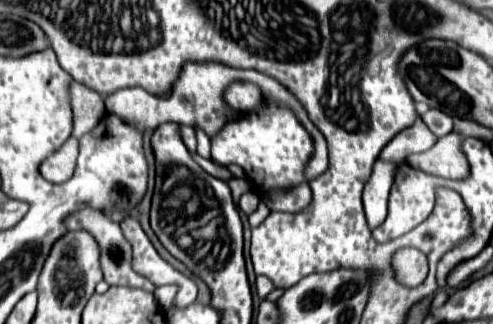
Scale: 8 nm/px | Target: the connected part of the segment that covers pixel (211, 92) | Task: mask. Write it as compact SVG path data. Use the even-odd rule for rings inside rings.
M186 63L178 83L174 85L174 91L168 99L156 99L154 95L146 93L140 87L128 87L128 89L120 89L114 95L106 97L106 111L118 115L122 121L130 123L134 129L138 129L140 133L146 133L148 129L156 129L156 125L162 125L166 121L176 121L182 125L190 125L190 127L198 127L196 129L196 137L198 137L198 155L210 155L210 139L226 125L232 123L240 113L236 109L232 109L226 101L224 101L224 91L228 89L228 85L236 83L236 81L250 81L254 85L260 87L262 97L270 99L272 103L280 105L280 107L288 107L296 119L300 121L300 125L308 131L308 135L312 137L314 143L314 153L308 159L308 165L304 167L306 171L306 179L314 179L316 175L322 175L326 171L328 165L328 149L326 149L326 141L322 137L322 133L314 127L314 123L308 119L306 111L302 111L300 103L294 99L292 93L288 93L276 79L268 77L268 75L260 75L258 71L244 71L244 69L232 69L232 67L224 67L218 63ZM200 129L210 137L206 139L204 133L200 133Z

